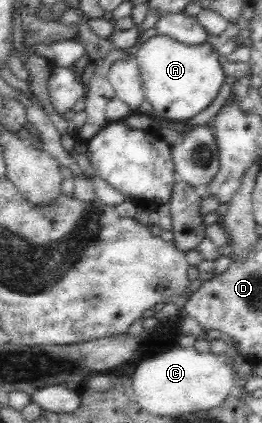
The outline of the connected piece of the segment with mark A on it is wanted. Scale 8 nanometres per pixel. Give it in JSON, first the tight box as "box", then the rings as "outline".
{"box":[136,33,226,122],"outline":[[[158,33],[143,42],[136,54],[136,62],[145,99],[153,106],[153,113],[162,119],[186,122],[203,111],[215,99],[226,76],[217,61],[218,56],[207,41],[203,45],[183,45]]]}

